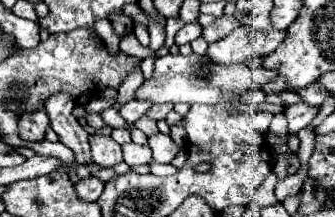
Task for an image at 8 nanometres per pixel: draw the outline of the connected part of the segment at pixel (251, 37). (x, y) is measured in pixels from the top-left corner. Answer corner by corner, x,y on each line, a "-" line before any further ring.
241,25
235,31
231,31
231,35
211,43
207,55
219,65
245,63
253,55
263,57
275,51
279,43
283,43
283,31
279,29
271,27
267,31
255,31
247,25

